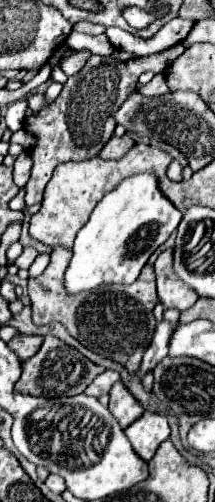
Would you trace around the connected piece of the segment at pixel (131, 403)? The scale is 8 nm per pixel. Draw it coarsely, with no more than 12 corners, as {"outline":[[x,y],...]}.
{"outline":[[116,382],[110,412],[122,428],[144,414],[134,396]]}

